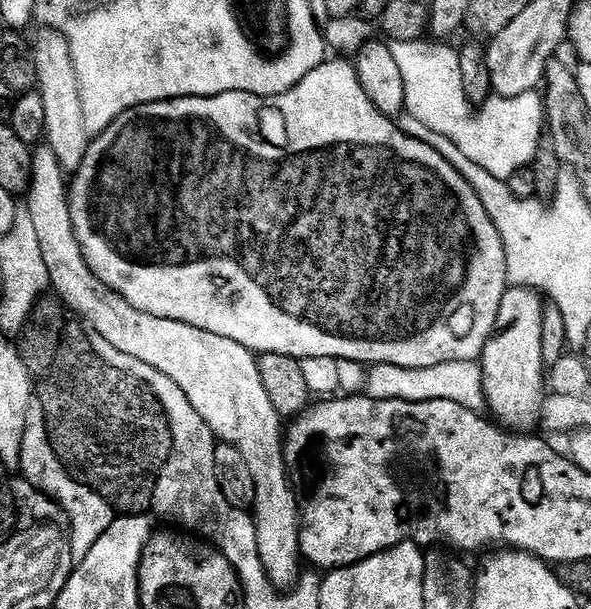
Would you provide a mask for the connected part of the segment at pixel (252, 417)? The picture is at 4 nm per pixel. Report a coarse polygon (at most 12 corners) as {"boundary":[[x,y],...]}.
{"boundary":[[35,151],[32,223],[55,297],[170,376],[252,477],[258,556],[297,581],[302,511],[257,355],[138,312],[86,264],[66,172]]}

